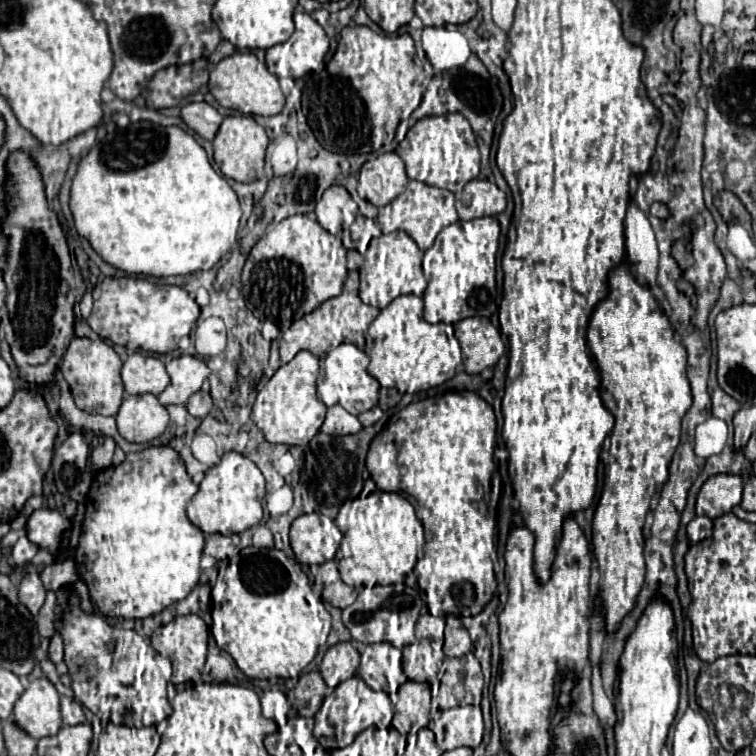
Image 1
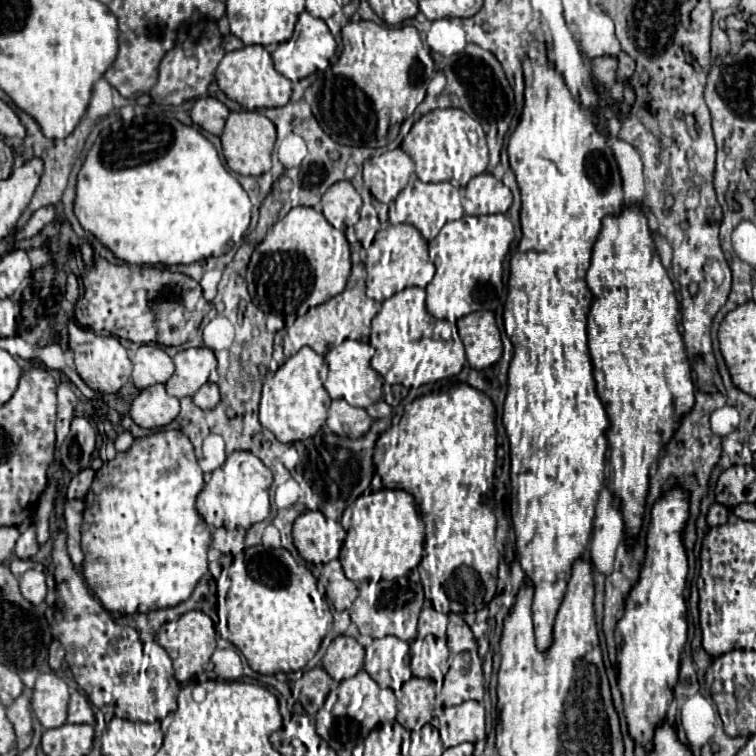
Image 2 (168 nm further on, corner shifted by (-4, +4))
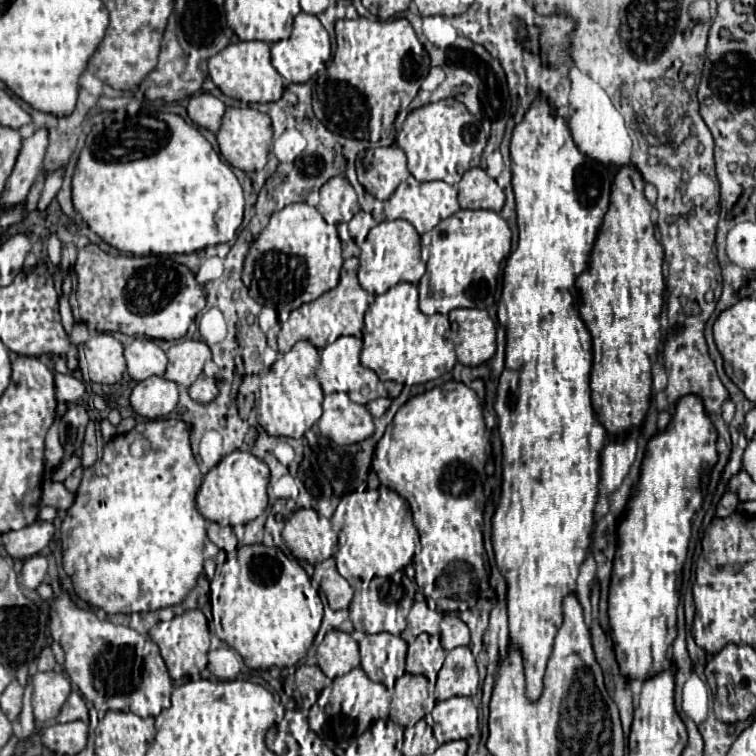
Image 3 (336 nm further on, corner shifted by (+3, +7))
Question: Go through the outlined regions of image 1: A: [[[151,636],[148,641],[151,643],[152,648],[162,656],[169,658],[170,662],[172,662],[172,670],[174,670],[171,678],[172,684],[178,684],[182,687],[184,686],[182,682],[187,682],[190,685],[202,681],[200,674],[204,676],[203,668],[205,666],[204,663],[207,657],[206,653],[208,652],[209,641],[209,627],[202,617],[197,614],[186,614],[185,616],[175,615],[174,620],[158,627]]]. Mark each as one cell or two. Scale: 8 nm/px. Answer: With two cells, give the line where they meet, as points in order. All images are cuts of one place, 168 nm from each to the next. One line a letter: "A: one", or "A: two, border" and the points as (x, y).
A: one

